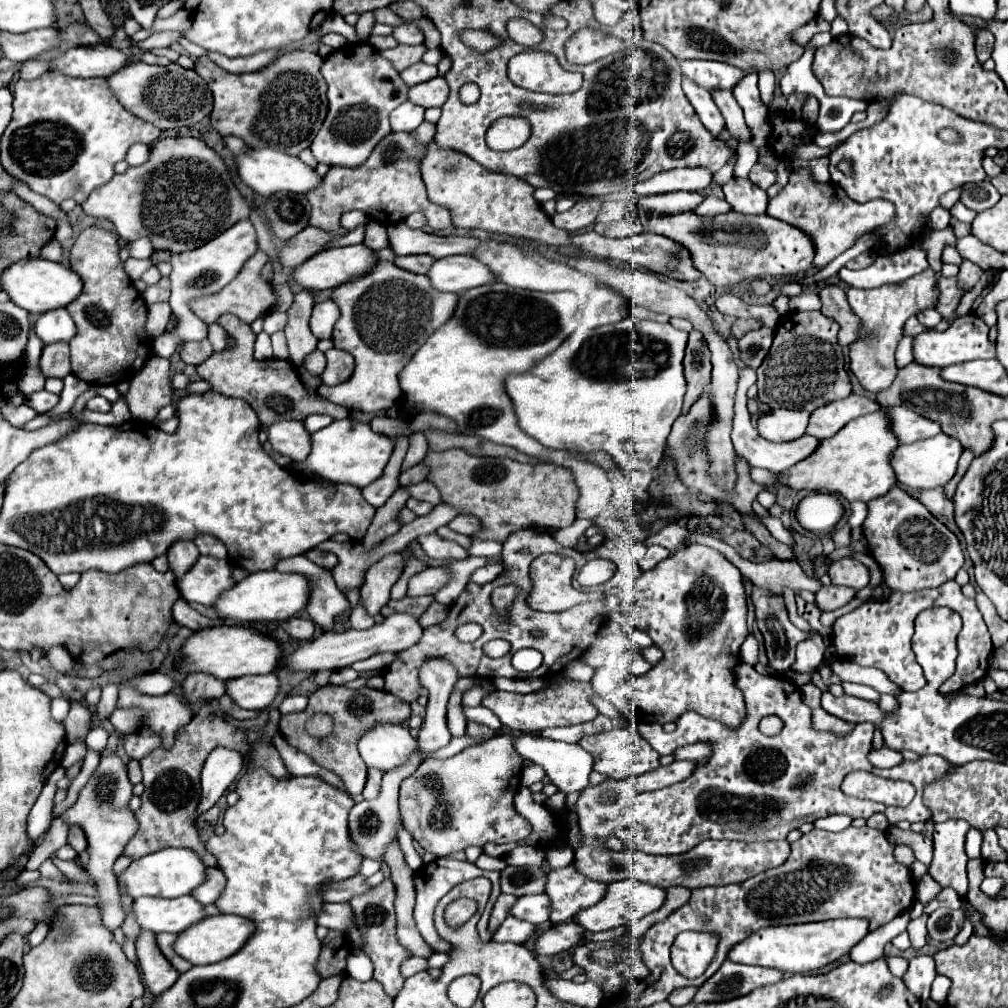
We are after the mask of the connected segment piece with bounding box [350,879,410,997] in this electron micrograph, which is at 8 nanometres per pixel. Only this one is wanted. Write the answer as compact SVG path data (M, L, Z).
M384 879L378 887L374 887L366 897L354 897L350 901L356 917L356 927L362 935L362 947L366 955L372 957L374 963L374 979L378 979L384 987L384 991L390 997L396 997L404 985L404 979L400 975L400 965L410 957L410 953L398 943L396 937L396 915L394 915L394 899L396 899L396 889L392 879Z

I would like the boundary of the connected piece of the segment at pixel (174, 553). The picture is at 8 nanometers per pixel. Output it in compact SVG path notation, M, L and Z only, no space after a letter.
M180 541L180 543L172 545L172 549L166 555L168 555L168 563L170 563L172 573L176 575L176 579L182 579L182 575L186 575L188 569L192 569L192 565L198 561L200 551L194 543Z

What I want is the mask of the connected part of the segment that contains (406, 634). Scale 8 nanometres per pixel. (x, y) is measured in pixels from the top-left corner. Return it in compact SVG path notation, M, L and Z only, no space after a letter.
M394 613L390 617L384 617L382 623L374 623L370 629L364 629L364 631L348 629L344 633L324 633L316 641L308 641L306 645L298 647L298 651L294 651L290 657L284 657L280 663L280 669L288 667L290 671L308 671L308 673L316 673L322 669L336 671L336 669L348 667L356 661L368 659L382 651L410 649L412 645L416 645L420 641L422 633L424 633L424 629L418 623L418 617L414 617L410 613Z

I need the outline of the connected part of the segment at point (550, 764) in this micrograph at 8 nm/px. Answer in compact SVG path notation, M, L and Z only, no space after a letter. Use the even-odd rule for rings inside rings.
M514 733L514 749L518 751L518 755L534 765L540 765L548 777L550 783L554 783L564 795L574 793L574 791L582 791L588 785L588 775L592 771L592 755L588 751L584 751L578 743L562 743L562 741L552 741L552 739L544 739L540 735L532 735L532 733Z

